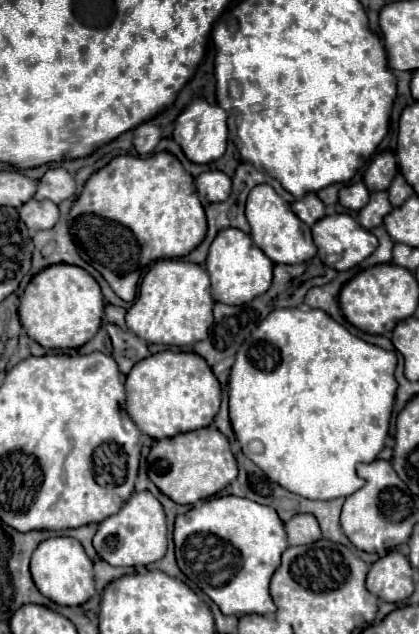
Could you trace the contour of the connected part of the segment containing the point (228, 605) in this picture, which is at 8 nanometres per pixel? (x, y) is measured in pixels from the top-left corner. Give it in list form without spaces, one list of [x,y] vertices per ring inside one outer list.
[[[240,496],[200,500],[186,514],[176,516],[174,544],[178,568],[218,604],[222,614],[276,612],[268,584],[288,542],[284,522],[274,508]]]

